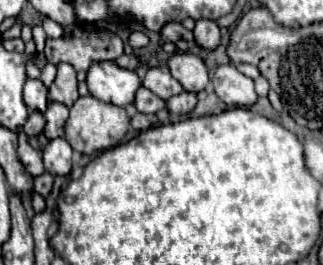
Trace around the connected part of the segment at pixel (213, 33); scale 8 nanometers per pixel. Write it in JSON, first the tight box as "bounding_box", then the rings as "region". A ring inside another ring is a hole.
{"bounding_box":[193,20,219,50],"region":[[[199,20],[193,30],[195,44],[205,50],[215,50],[219,46],[219,26],[213,20]]]}

